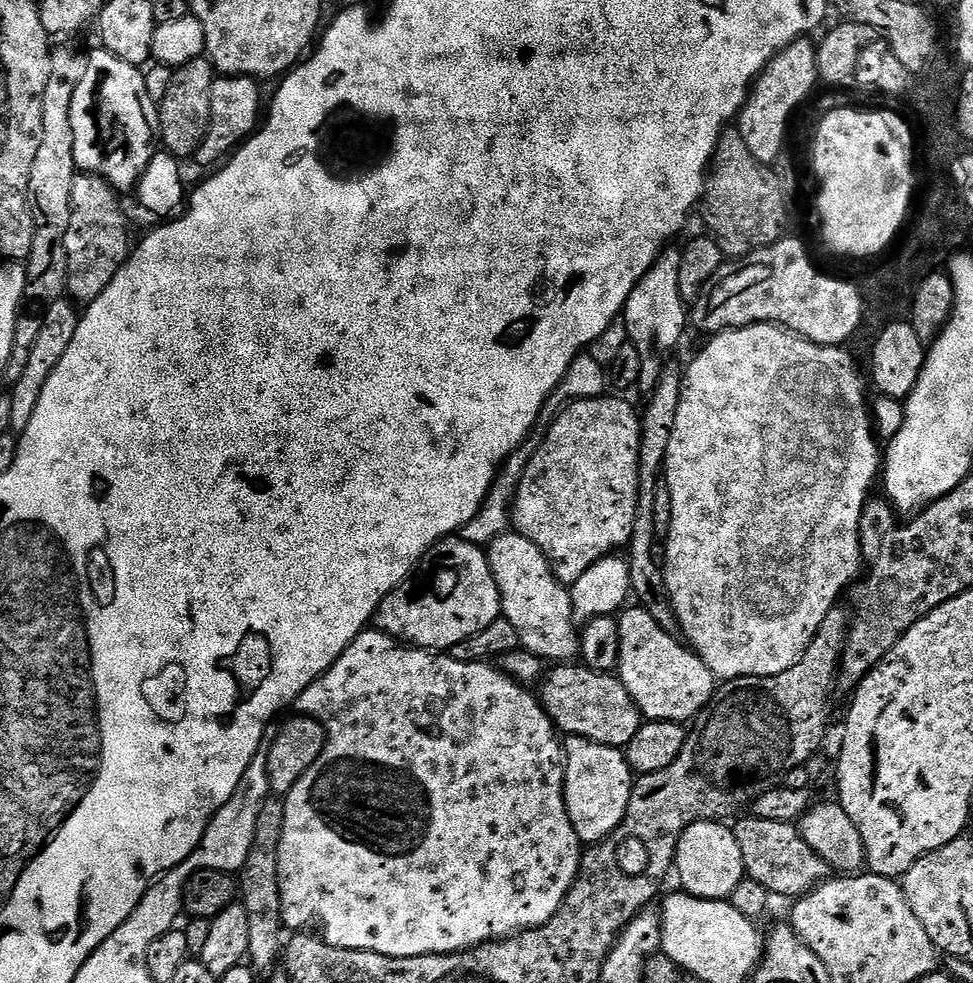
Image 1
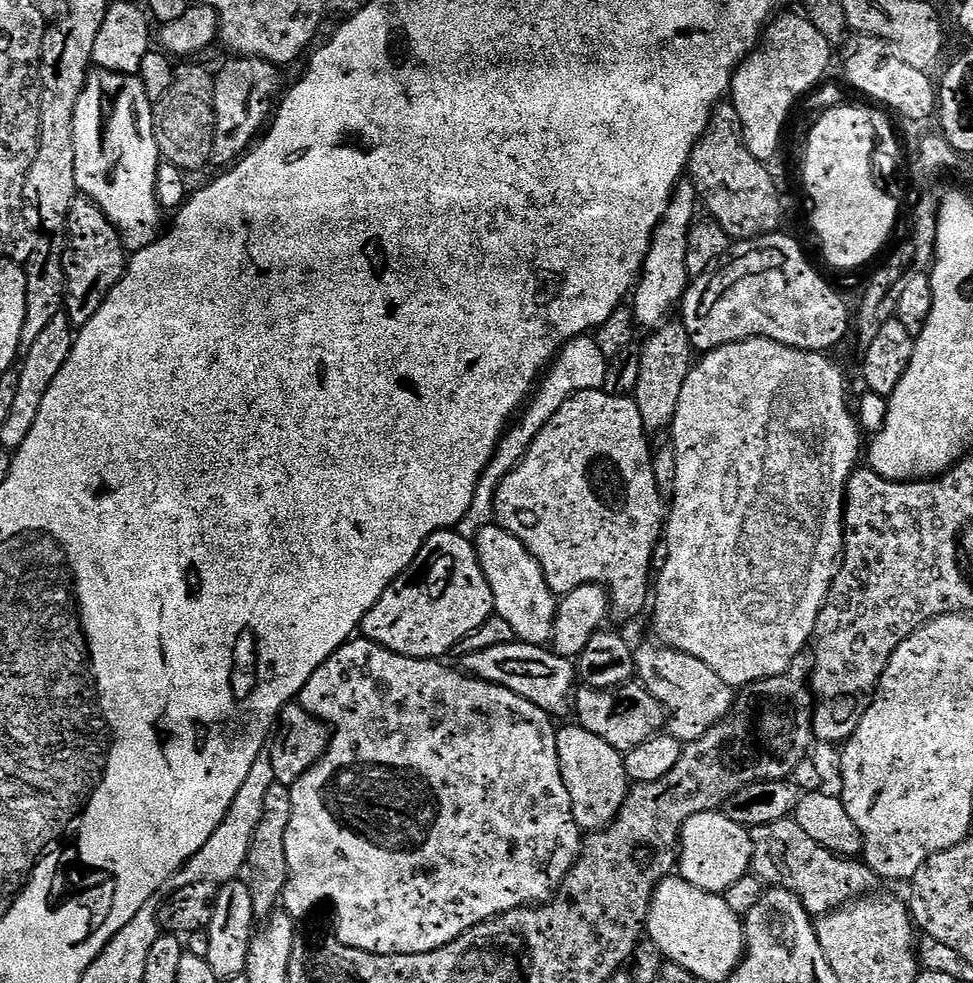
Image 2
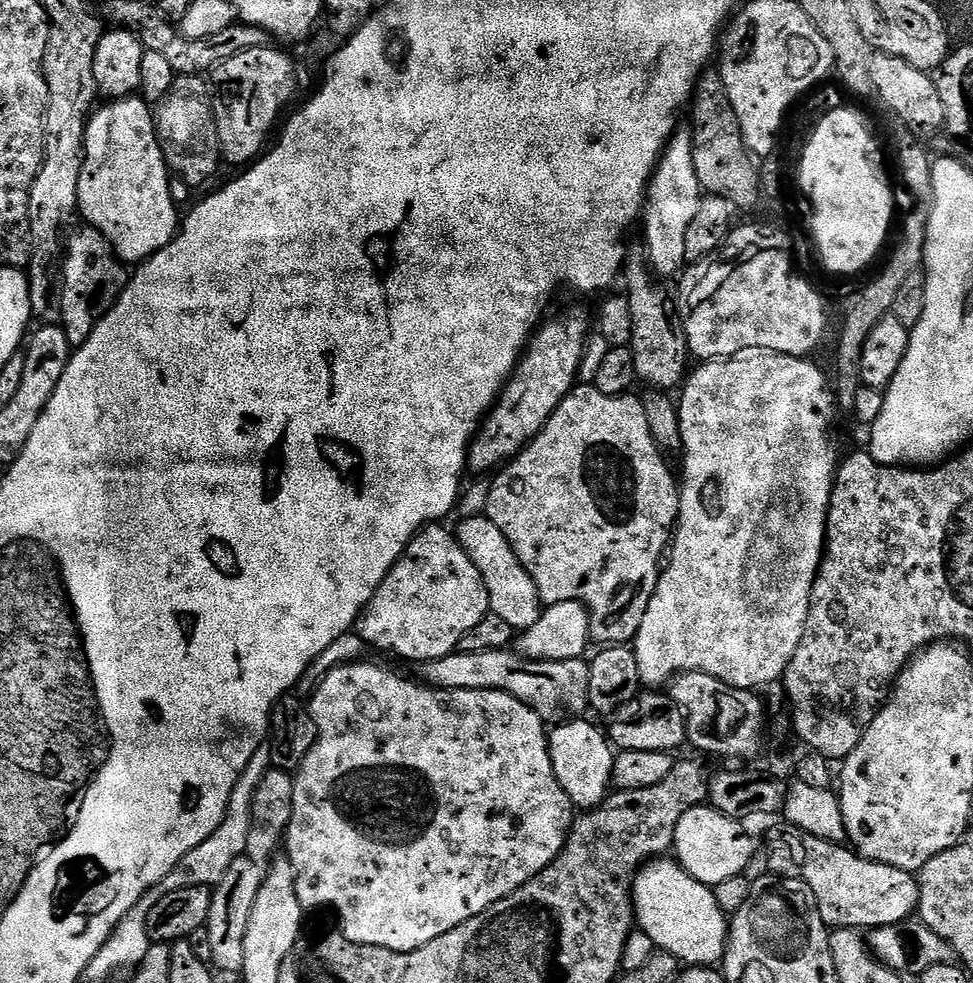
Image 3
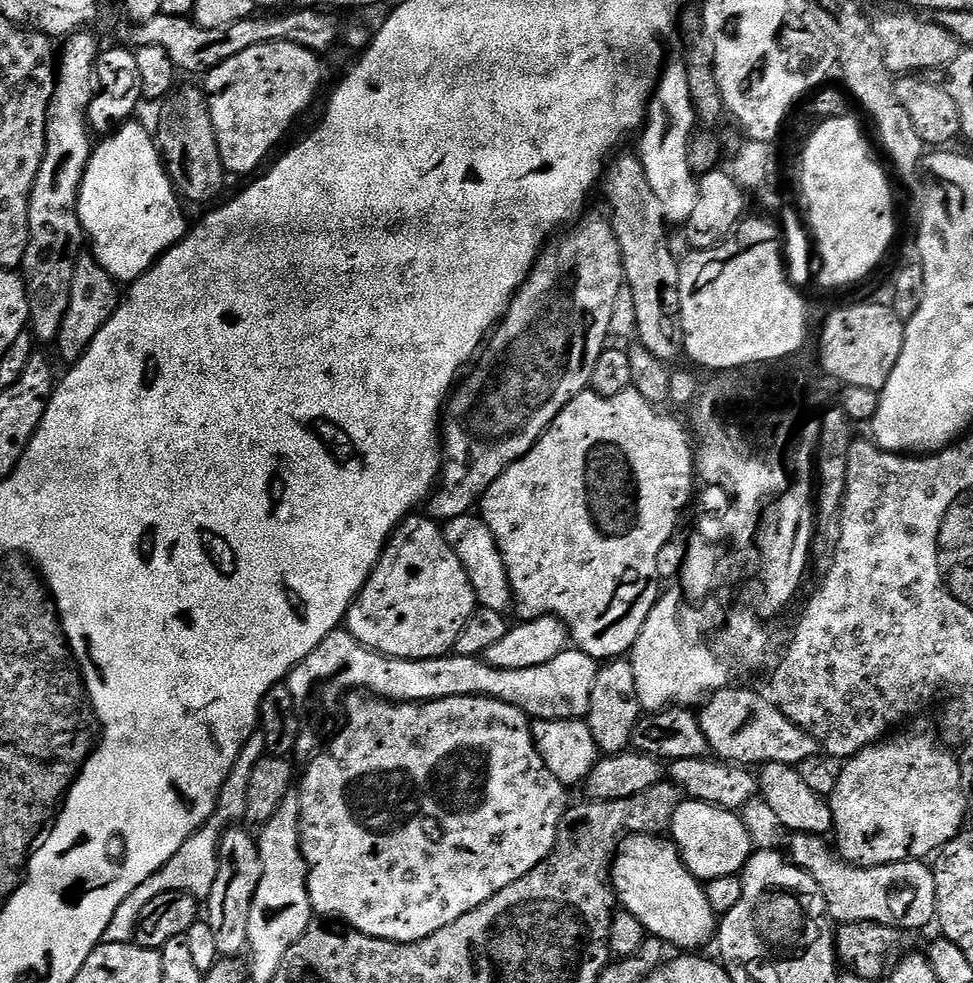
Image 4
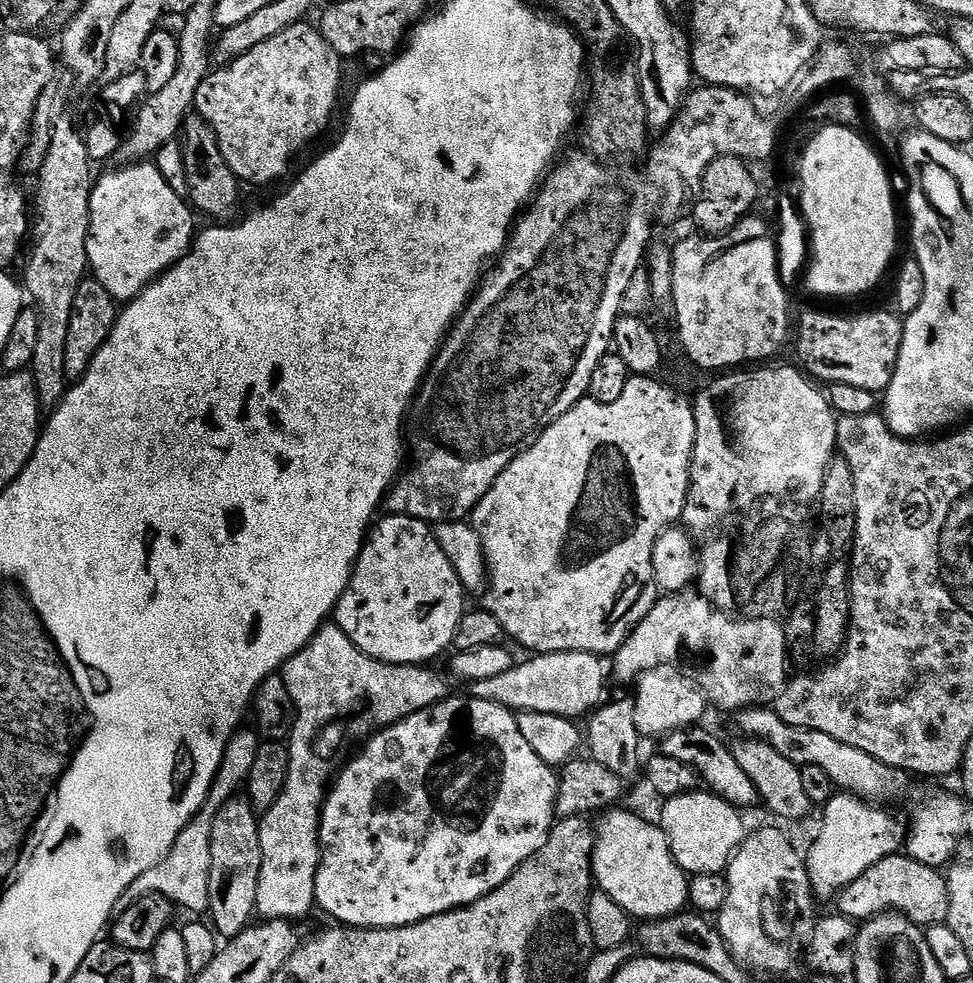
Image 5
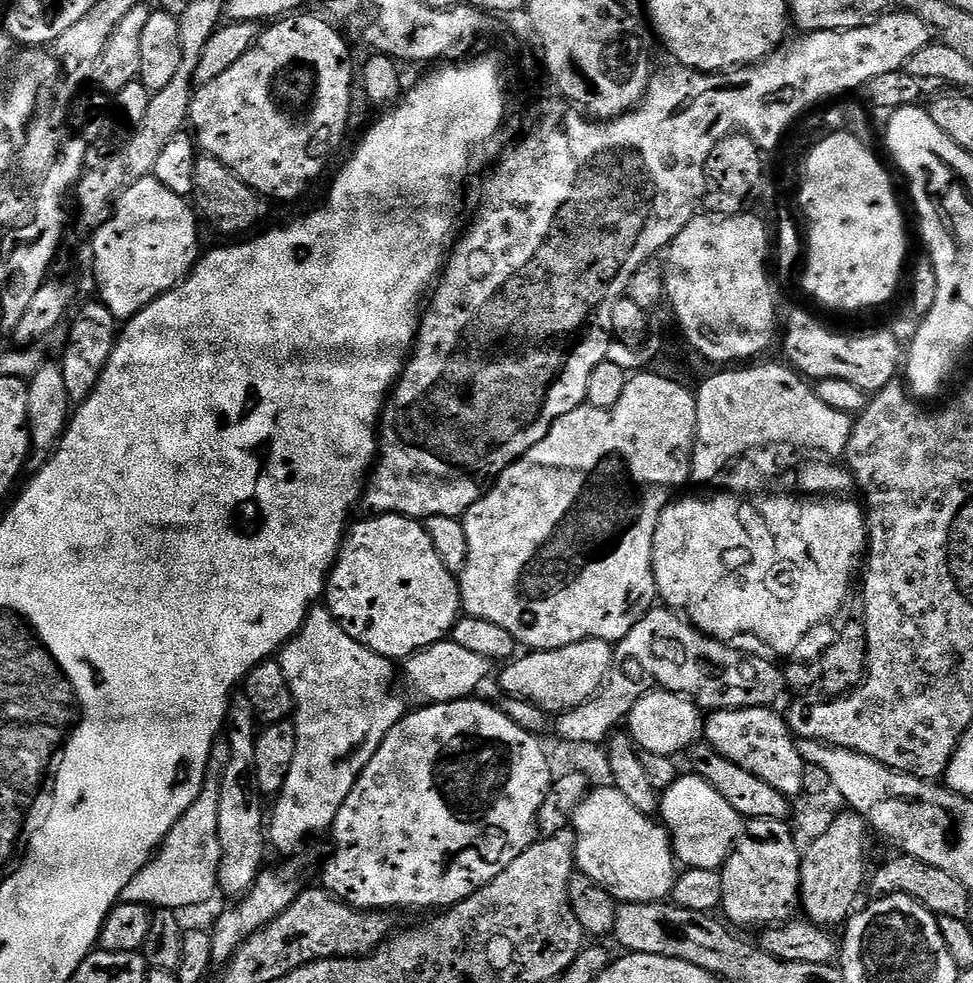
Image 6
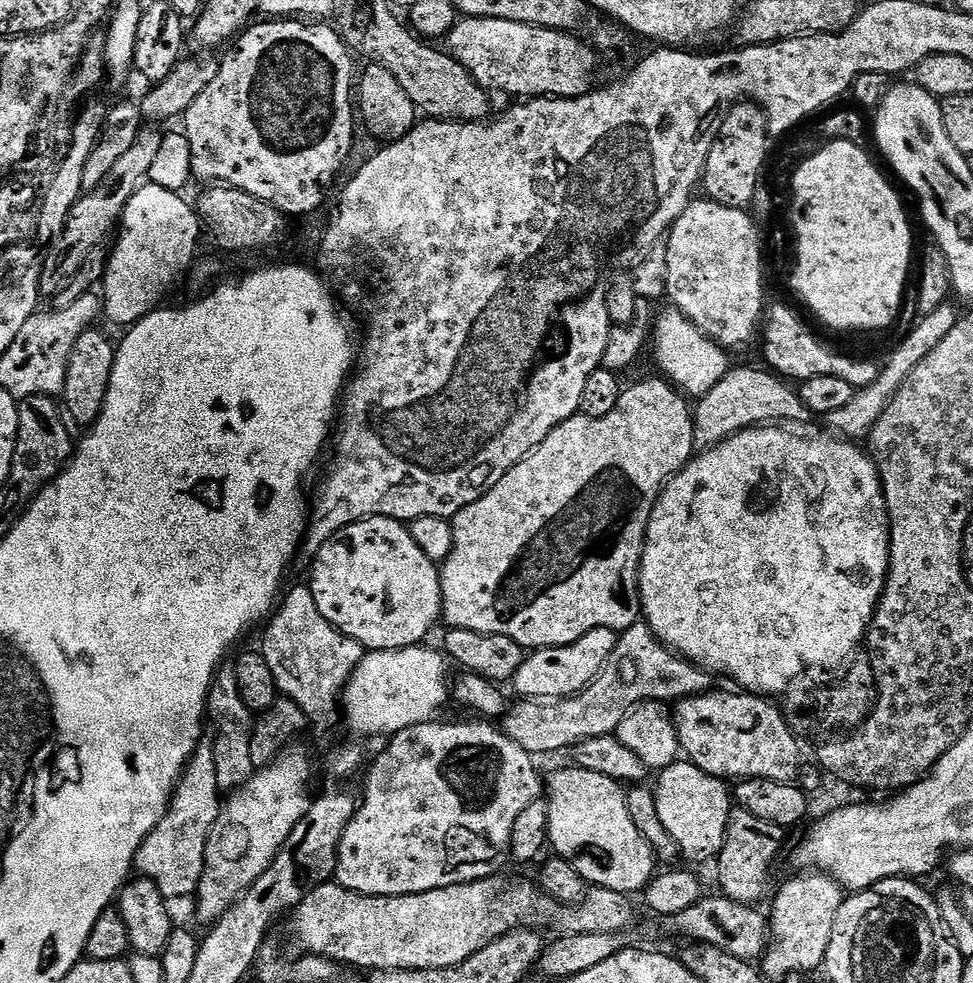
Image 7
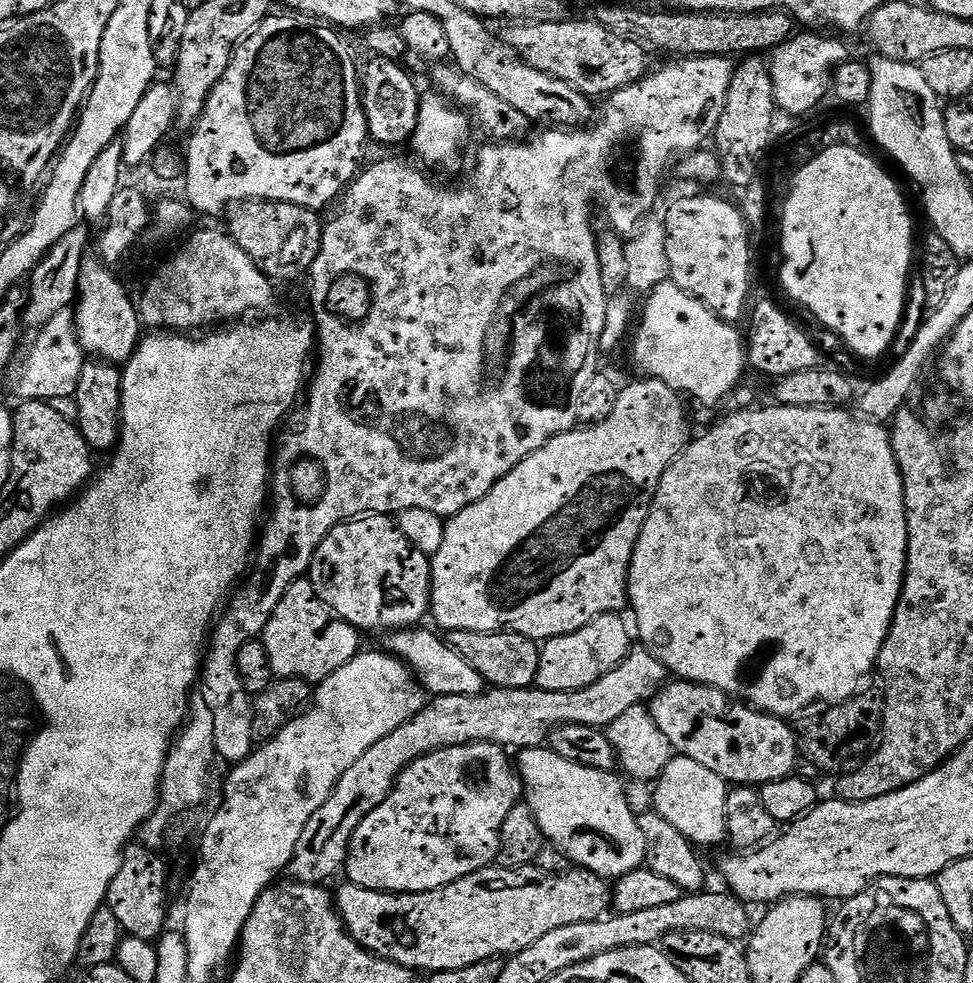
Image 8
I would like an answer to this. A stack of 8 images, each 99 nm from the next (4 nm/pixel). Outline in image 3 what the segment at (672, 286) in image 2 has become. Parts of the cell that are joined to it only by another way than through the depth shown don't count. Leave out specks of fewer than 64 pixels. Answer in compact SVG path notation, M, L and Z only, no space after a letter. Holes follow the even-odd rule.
M677 130L665 146L660 161L656 163L656 170L648 181L642 213L643 247L646 249L646 259L657 277L676 276L686 268L686 233L690 231L690 222L694 222L694 214L698 214L701 199L698 170L694 170L692 133L688 130Z

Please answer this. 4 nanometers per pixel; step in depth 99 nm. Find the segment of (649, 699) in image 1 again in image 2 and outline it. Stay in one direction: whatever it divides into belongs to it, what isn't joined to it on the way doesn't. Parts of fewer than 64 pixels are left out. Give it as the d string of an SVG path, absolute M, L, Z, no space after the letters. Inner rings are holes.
M663 642L644 644L635 649L636 676L649 694L658 698L661 706L670 713L670 732L681 742L702 738L725 716L733 711L734 690L706 662L685 652L669 648Z

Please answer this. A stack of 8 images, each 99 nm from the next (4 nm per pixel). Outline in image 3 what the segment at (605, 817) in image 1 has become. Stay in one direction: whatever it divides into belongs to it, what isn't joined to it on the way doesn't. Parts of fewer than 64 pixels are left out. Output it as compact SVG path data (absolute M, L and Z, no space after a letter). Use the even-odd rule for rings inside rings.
M577 718L555 725L548 733L548 749L554 774L562 790L566 790L573 805L580 810L598 807L610 792L614 748L609 737L601 729L600 732L588 718Z

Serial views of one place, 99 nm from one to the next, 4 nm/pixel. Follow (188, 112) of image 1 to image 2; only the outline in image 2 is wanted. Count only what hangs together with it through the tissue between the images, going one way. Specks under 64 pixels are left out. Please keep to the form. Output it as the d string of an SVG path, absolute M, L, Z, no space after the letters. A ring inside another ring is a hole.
M184 62L176 68L176 80L162 94L162 98L155 101L152 113L154 114L154 134L158 142L161 157L167 163L180 168L184 174L196 172L199 168L209 167L212 151L214 150L214 130L216 129L216 111L212 105L212 91L216 85L213 73L207 72L198 62Z

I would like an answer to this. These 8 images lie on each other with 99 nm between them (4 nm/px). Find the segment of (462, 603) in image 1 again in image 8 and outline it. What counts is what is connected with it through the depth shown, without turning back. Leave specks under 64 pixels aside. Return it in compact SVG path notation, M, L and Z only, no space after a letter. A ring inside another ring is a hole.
M369 514L359 520L349 520L347 524L334 526L334 530L330 530L330 534L326 534L326 538L318 546L318 550L312 559L312 564L308 568L307 579L311 580L314 590L318 594L318 598L330 611L335 612L346 623L364 634L367 634L367 632L381 631L380 633L383 633L385 630L415 628L423 621L420 619L423 616L427 617L430 612L430 605L432 603L432 570L429 557L422 555L416 548L412 547L411 542L402 534L399 523L395 519L387 516L374 516Z

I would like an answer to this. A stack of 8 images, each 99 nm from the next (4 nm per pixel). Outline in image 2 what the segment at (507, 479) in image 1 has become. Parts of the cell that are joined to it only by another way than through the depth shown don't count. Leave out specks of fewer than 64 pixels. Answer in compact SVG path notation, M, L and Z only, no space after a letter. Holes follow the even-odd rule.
M595 335L576 336L573 340L565 342L560 353L556 355L556 359L543 373L534 395L527 401L526 407L519 417L520 424L513 423L501 436L500 445L490 458L490 462L474 490L474 502L470 502L470 510L466 510L466 514L462 514L462 518L456 523L454 531L459 536L475 541L478 530L493 523L496 514L494 510L496 491L498 486L502 486L506 474L510 474L519 466L524 455L530 450L534 438L538 438L538 434L542 434L542 426L546 426L546 422L550 422L550 418L554 418L554 414L558 414L558 410L562 410L562 406L566 406L566 402L571 396L577 396L579 392L595 392L603 389L609 359L609 356L602 354Z

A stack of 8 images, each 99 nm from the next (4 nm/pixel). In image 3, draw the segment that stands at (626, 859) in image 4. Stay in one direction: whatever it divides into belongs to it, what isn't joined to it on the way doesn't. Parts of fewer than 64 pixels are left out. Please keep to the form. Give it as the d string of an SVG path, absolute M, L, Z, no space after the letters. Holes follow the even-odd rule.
M653 858L636 873L632 881L632 907L636 910L639 931L650 934L659 951L674 954L688 966L716 966L723 961L728 945L729 917L718 906L715 891L695 880L675 859Z

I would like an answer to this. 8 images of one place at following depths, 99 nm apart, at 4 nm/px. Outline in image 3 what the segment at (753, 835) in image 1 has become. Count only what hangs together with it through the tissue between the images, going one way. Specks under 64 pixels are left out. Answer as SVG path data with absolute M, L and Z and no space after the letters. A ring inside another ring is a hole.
M780 822L777 828L772 828L768 832L768 864L775 875L782 876L786 880L800 880L806 886L810 886L818 902L818 914L822 914L822 922L832 930L837 928L871 930L891 924L901 924L920 906L920 886L913 873L889 864L865 860L851 847L814 838L814 834L806 834L787 822Z

